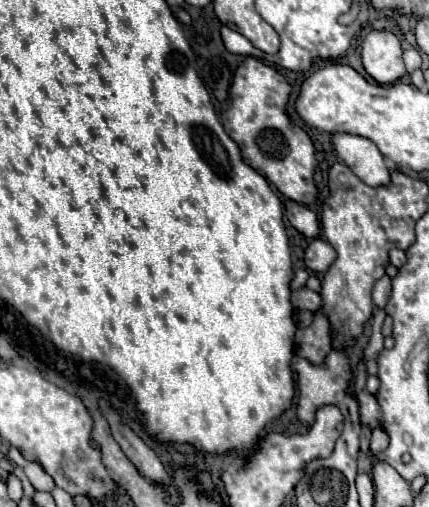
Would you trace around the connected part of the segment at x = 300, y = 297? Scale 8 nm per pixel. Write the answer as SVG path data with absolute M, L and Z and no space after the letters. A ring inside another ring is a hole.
M302 288L302 290L296 290L292 292L292 304L300 310L320 310L322 308L322 298L318 292L312 292L308 288Z

